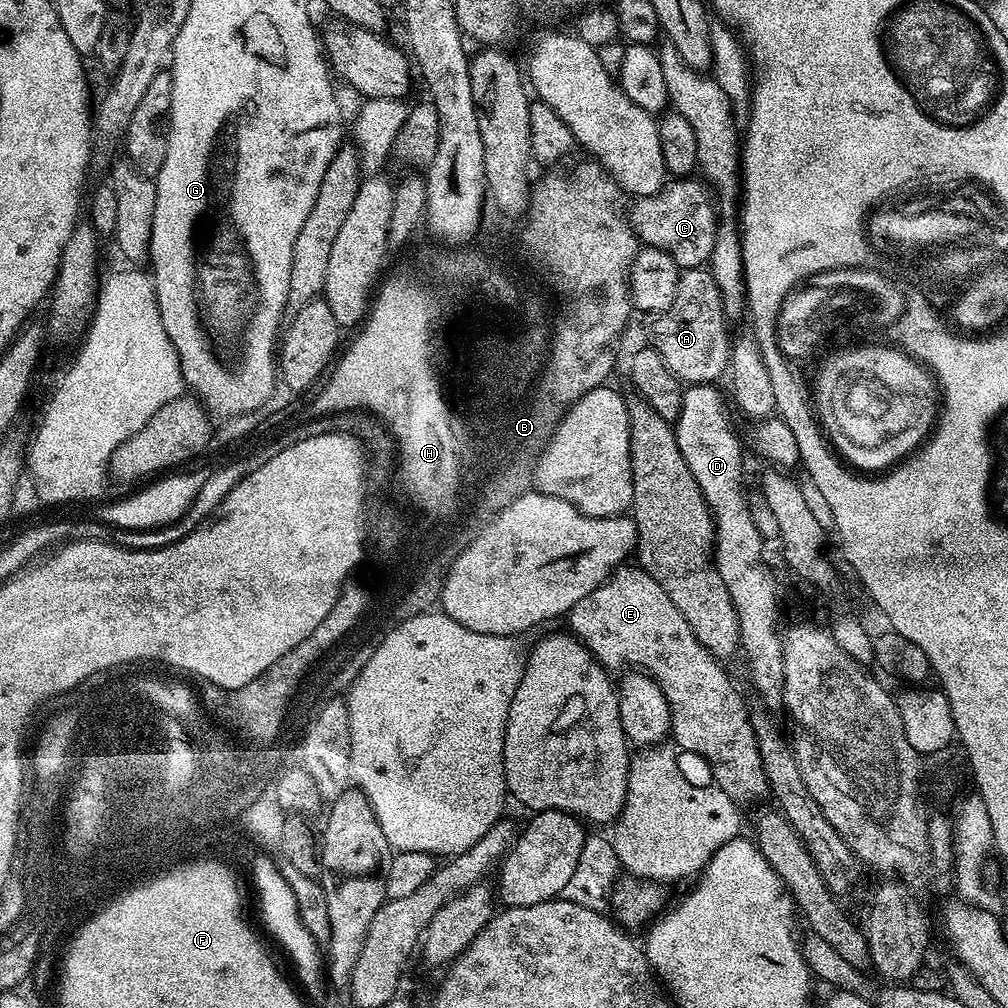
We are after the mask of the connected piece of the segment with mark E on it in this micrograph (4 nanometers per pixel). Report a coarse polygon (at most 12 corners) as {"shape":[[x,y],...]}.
{"shape":[[621,566],[566,617],[666,694],[677,749],[769,795],[752,716],[666,590]]}

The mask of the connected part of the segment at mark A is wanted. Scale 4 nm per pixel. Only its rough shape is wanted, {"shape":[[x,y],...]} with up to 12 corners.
{"shape":[[681,271],[651,347],[681,385],[712,384],[732,353],[712,273]]}

